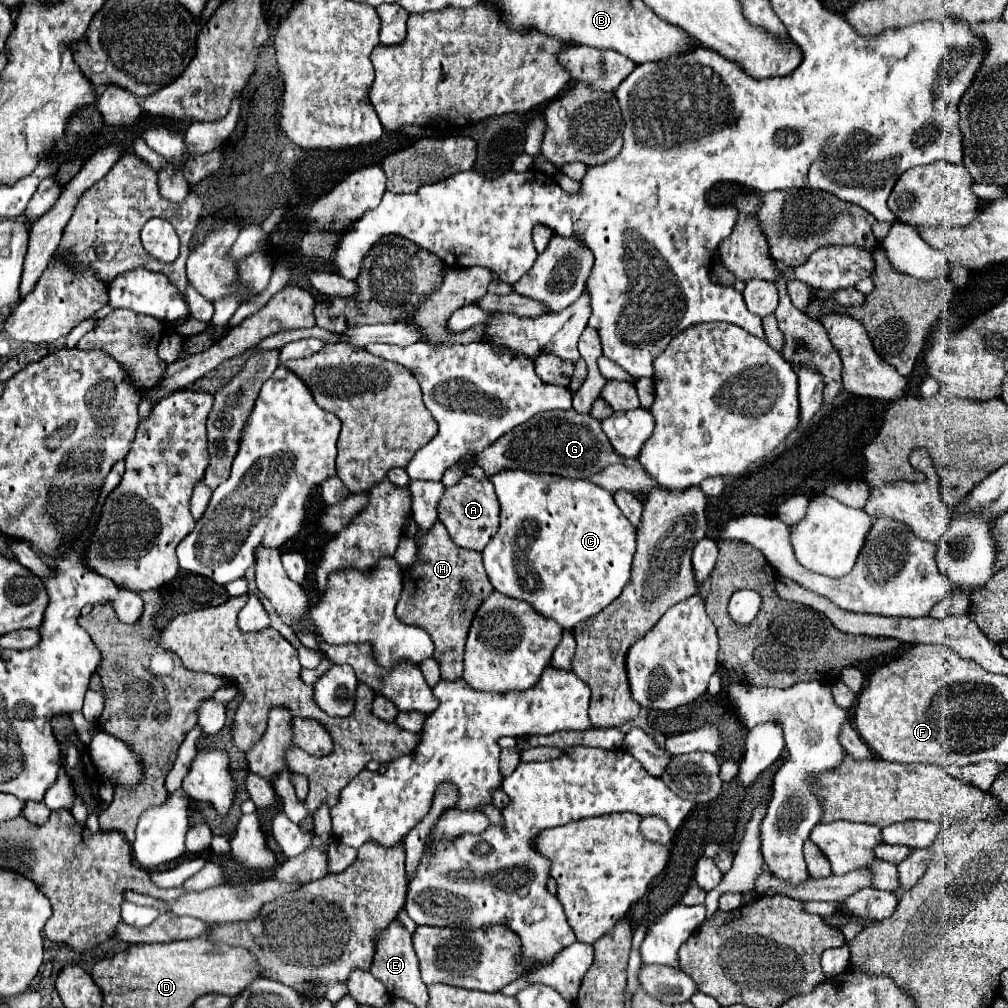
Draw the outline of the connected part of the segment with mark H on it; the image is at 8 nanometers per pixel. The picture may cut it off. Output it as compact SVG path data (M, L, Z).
M435 523L433 529L417 541L417 561L413 567L405 569L403 577L403 593L397 603L397 617L407 623L421 627L429 633L435 653L433 659L439 663L441 679L443 681L455 681L461 679L463 673L463 649L467 631L471 627L475 607L481 605L481 601L493 591L481 553L467 551L457 547L449 535L443 523Z

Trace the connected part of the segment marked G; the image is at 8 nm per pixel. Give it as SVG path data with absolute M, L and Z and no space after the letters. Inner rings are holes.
M573 409L545 411L535 415L531 421L503 435L503 439L491 443L491 447L485 447L477 455L477 465L487 477L503 469L553 473L571 479L587 479L611 493L621 489L631 493L649 493L655 487L655 481L643 471L643 467L639 467L637 459L621 459L615 455L597 419L591 415L581 415Z

